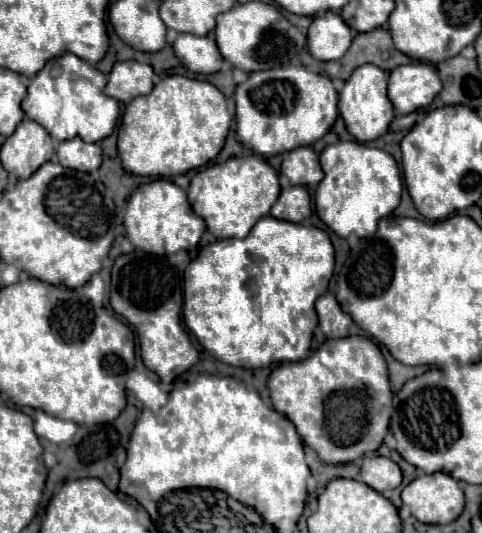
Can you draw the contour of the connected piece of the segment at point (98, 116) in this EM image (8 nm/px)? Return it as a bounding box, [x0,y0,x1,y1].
[21,53,119,143]

